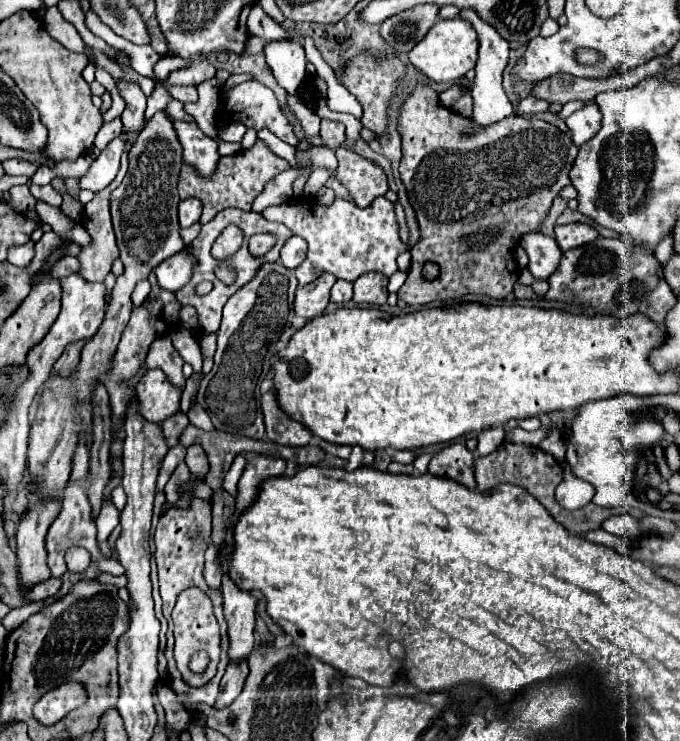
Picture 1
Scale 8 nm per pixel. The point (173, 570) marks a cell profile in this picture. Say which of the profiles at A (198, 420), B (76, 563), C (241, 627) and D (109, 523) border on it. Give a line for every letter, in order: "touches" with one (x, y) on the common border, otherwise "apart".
A: apart
B: apart
C: touches (224, 620)
D: apart

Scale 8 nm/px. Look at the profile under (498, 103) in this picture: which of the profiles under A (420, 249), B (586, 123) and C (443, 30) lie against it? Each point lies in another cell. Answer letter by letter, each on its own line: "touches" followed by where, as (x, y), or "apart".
A: touches (488, 124)
B: apart
C: touches (476, 37)

